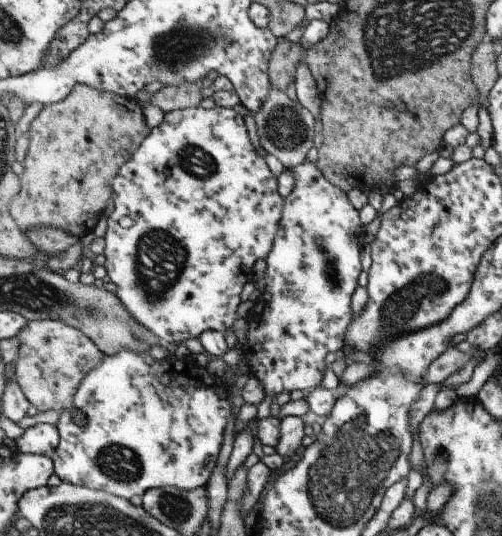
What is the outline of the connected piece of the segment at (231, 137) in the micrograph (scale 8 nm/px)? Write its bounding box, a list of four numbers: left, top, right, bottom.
[104,106,283,344]

